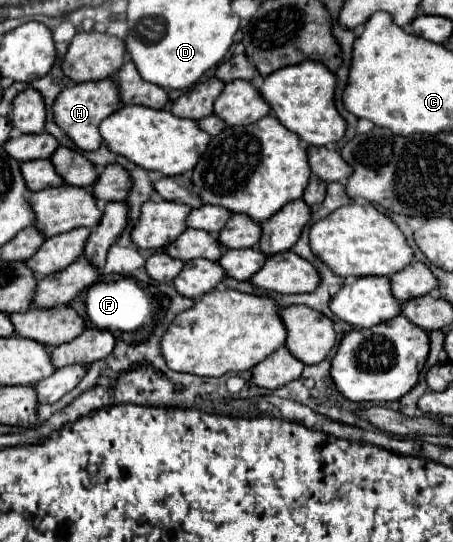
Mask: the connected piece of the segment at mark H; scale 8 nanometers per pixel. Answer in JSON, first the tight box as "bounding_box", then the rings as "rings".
{"bounding_box":[53,78,121,150],"rings":[[[113,78],[67,86],[67,88],[63,88],[63,92],[57,96],[57,100],[53,104],[57,126],[81,150],[97,150],[103,144],[101,134],[99,134],[99,124],[101,124],[101,120],[111,116],[117,108],[121,108],[121,100],[117,100],[117,84],[113,84]]]}

